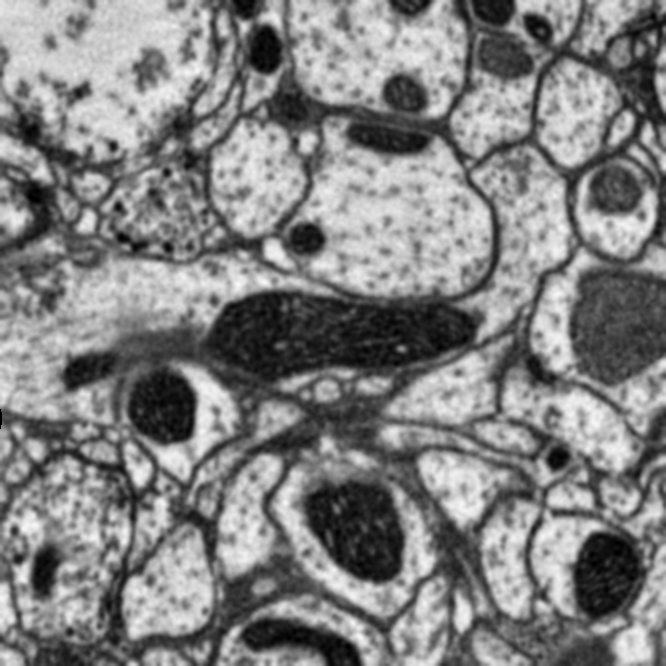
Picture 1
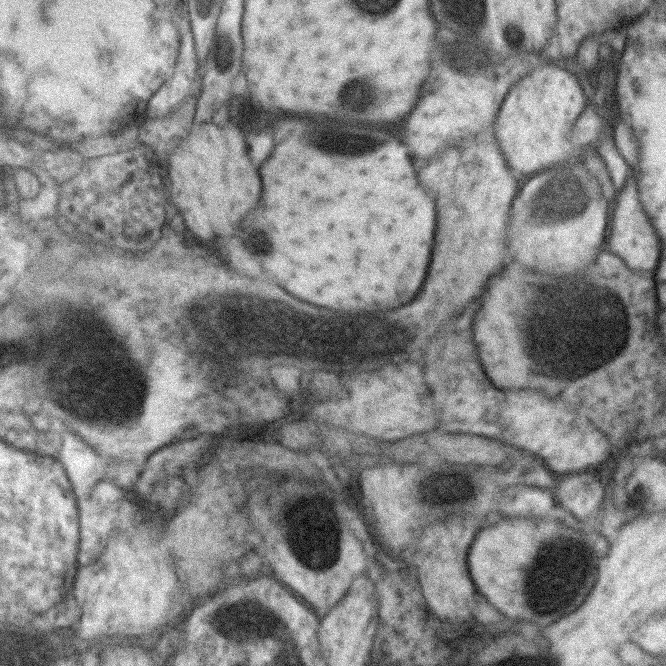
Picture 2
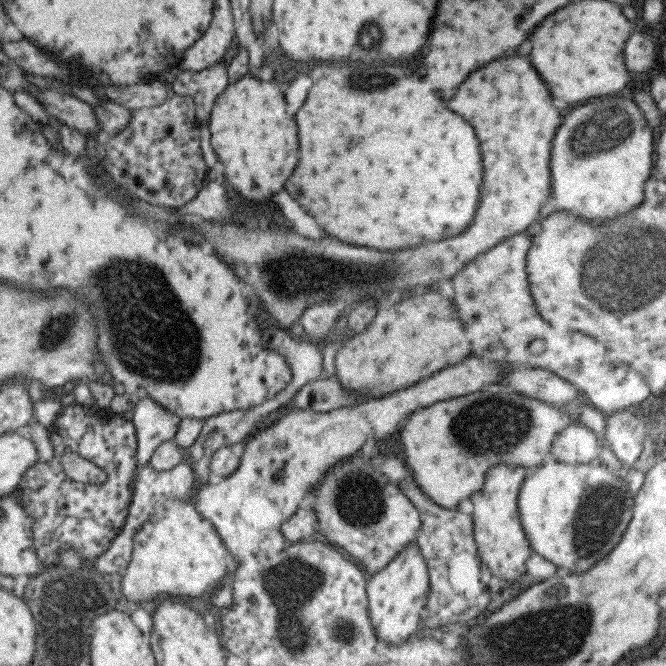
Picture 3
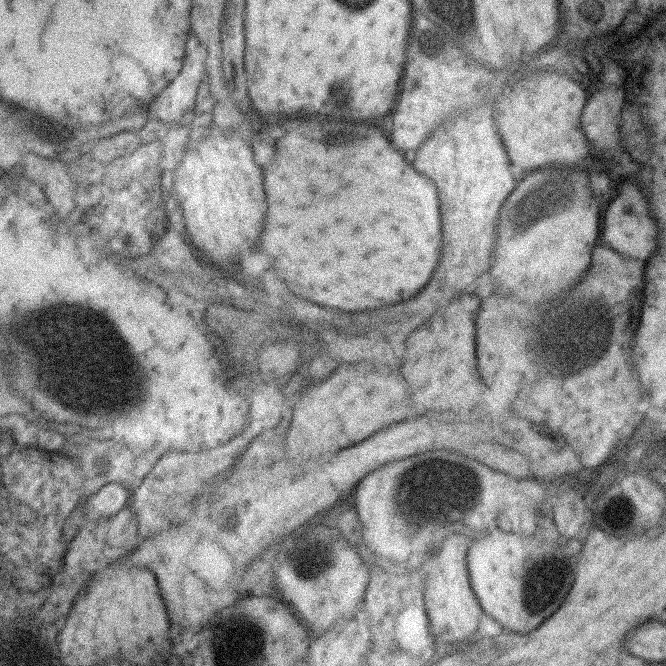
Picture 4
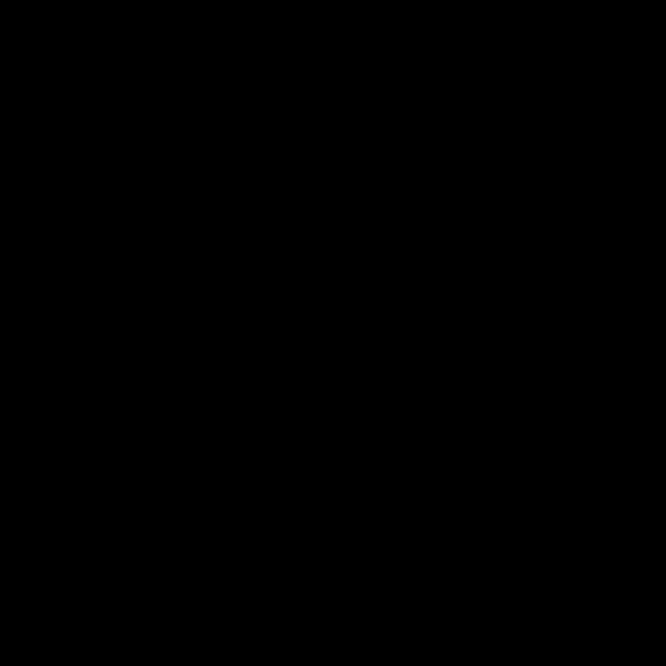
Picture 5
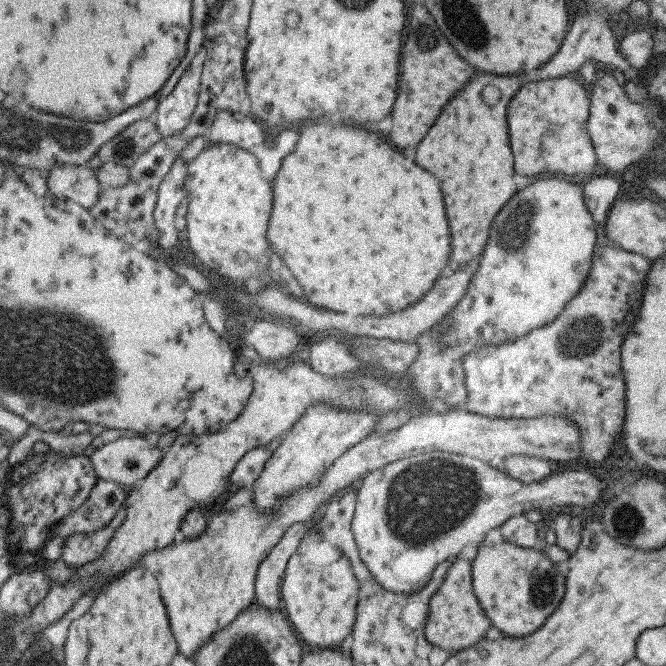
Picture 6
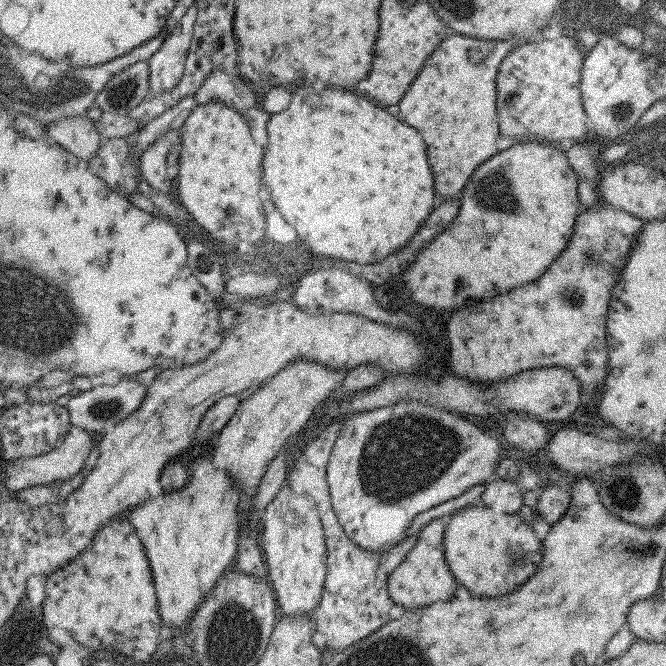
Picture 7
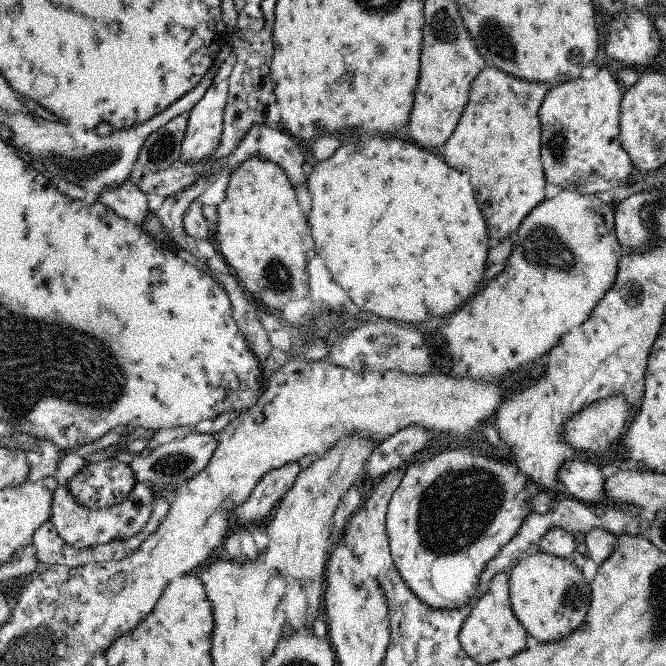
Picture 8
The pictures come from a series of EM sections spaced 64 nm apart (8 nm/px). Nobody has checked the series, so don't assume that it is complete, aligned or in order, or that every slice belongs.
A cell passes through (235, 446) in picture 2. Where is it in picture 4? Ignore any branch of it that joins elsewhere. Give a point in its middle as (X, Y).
(198, 566)

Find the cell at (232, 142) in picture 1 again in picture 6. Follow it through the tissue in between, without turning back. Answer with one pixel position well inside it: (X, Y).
(229, 203)

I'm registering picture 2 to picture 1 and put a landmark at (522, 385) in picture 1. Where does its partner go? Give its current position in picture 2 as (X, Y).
(468, 397)

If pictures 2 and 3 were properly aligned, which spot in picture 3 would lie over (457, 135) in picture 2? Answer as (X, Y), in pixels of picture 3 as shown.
(484, 66)

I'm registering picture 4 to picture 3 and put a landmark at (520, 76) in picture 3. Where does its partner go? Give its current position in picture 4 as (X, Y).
(480, 140)

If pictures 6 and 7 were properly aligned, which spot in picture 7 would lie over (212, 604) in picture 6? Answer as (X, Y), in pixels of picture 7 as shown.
(191, 556)

